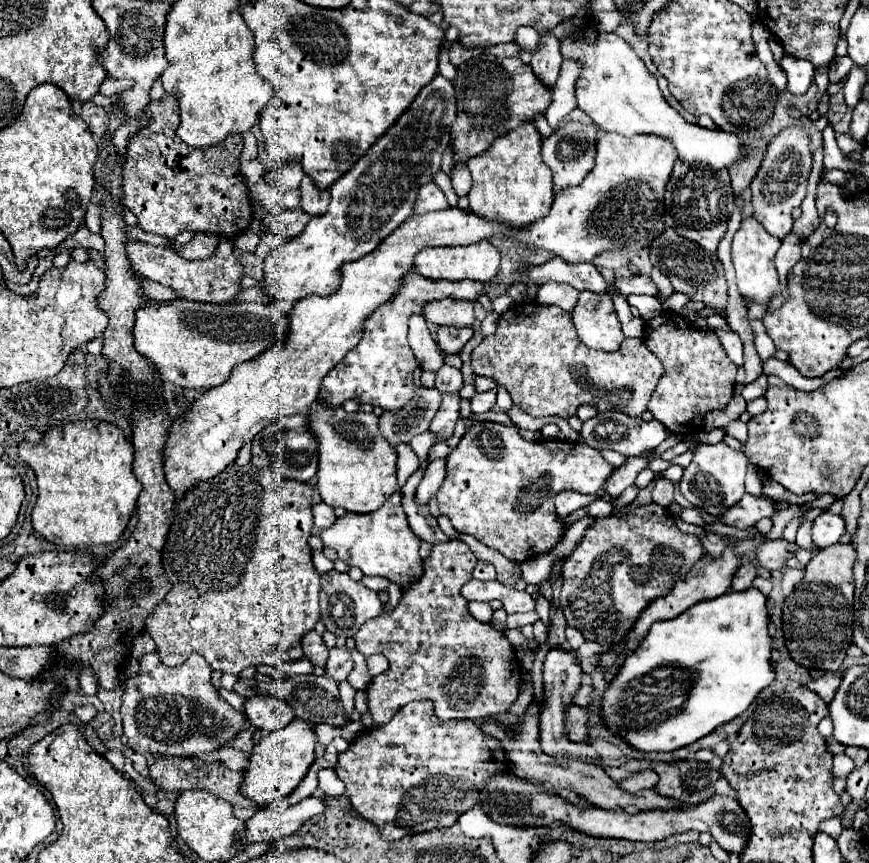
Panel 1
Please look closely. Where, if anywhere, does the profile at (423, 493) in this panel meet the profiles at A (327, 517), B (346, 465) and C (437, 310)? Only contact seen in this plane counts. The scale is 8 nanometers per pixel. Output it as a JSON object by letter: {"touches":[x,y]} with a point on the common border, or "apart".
{"A":"apart","B":"apart","C":"apart"}

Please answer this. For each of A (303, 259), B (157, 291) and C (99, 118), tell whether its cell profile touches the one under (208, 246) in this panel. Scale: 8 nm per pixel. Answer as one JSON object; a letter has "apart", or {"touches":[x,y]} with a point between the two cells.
{"A":"apart","B":"apart","C":"apart"}

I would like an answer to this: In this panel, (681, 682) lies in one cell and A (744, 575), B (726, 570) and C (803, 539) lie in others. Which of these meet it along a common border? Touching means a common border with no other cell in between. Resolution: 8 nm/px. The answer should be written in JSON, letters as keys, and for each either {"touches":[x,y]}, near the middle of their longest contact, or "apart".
{"A":{"touches":[740,590]},"B":{"touches":[682,613]},"C":"apart"}

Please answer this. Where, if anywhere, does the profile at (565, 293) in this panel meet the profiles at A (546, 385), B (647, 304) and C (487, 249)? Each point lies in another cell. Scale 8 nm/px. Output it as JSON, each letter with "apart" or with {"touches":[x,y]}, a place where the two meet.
{"A":{"touches":[553,305]},"B":"apart","C":"apart"}

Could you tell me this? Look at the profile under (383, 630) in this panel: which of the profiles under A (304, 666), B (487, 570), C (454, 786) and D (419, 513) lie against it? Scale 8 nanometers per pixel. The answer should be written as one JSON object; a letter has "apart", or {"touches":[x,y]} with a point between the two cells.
{"A":"apart","B":{"touches":[473,569]},"C":{"touches":[432,711]},"D":{"touches":[441,543]}}

